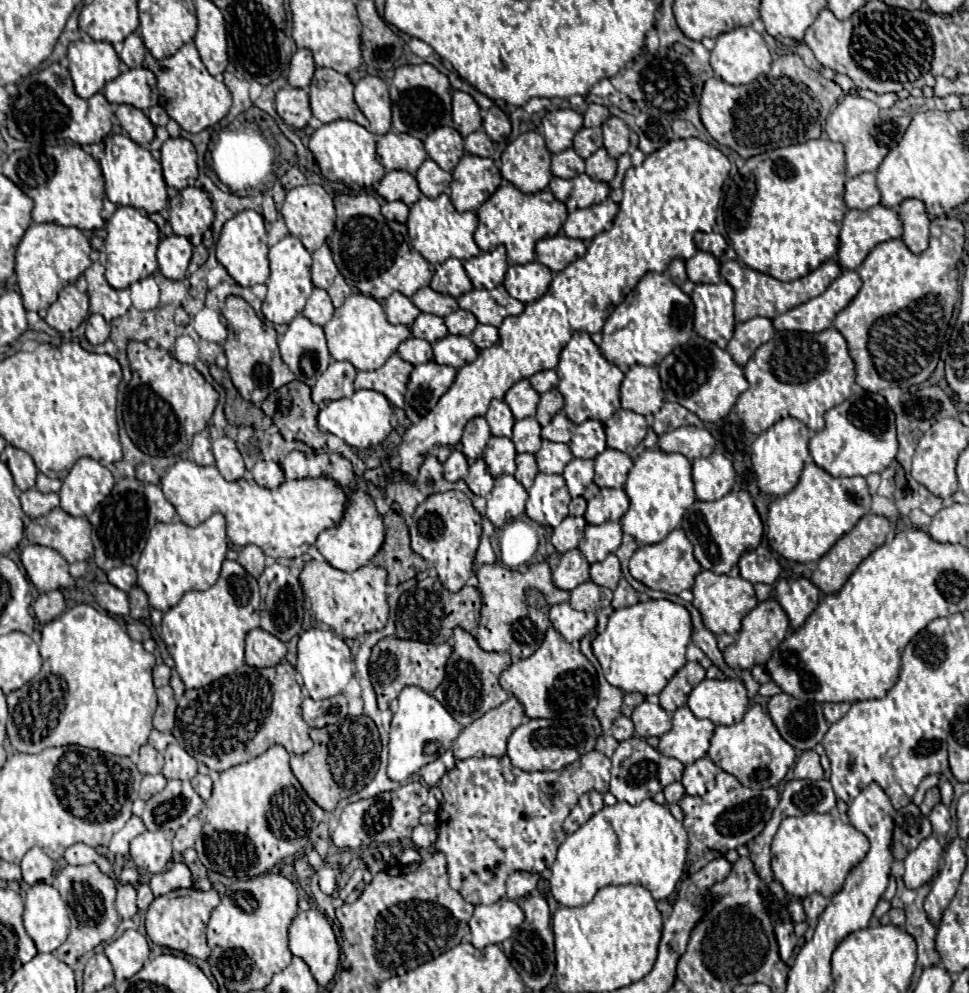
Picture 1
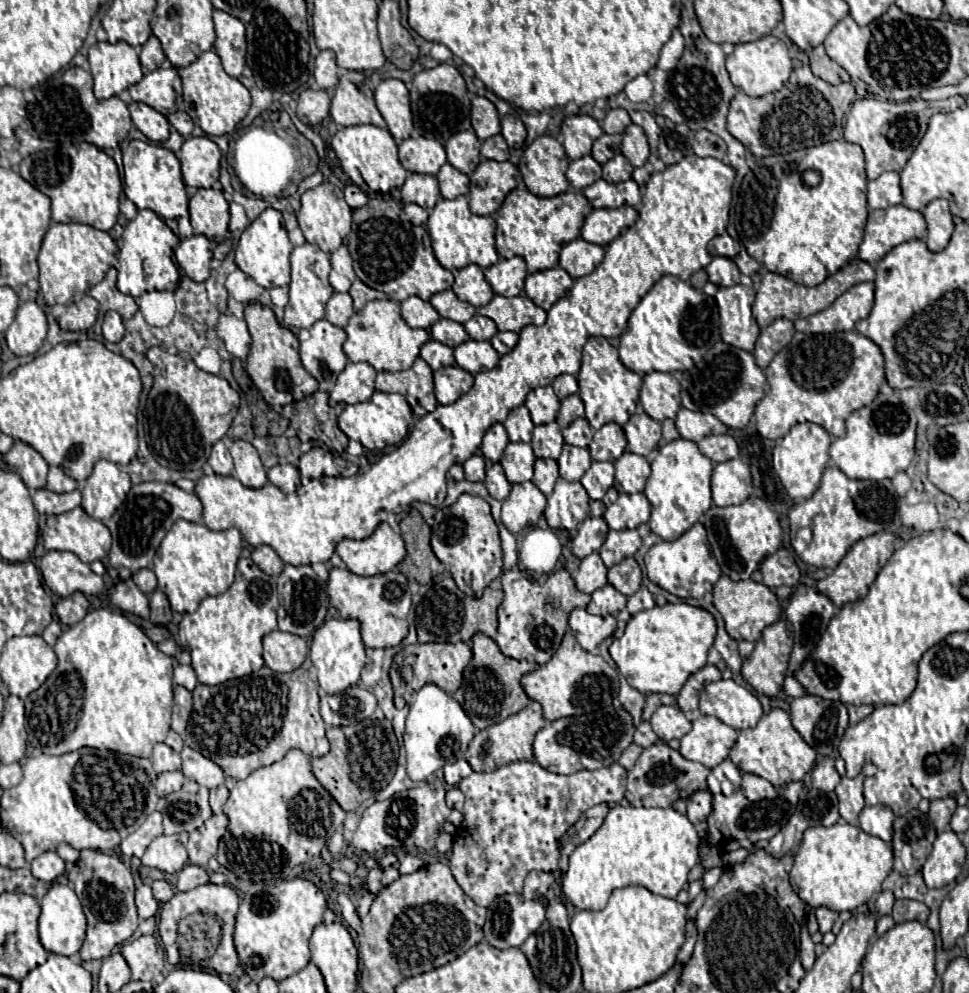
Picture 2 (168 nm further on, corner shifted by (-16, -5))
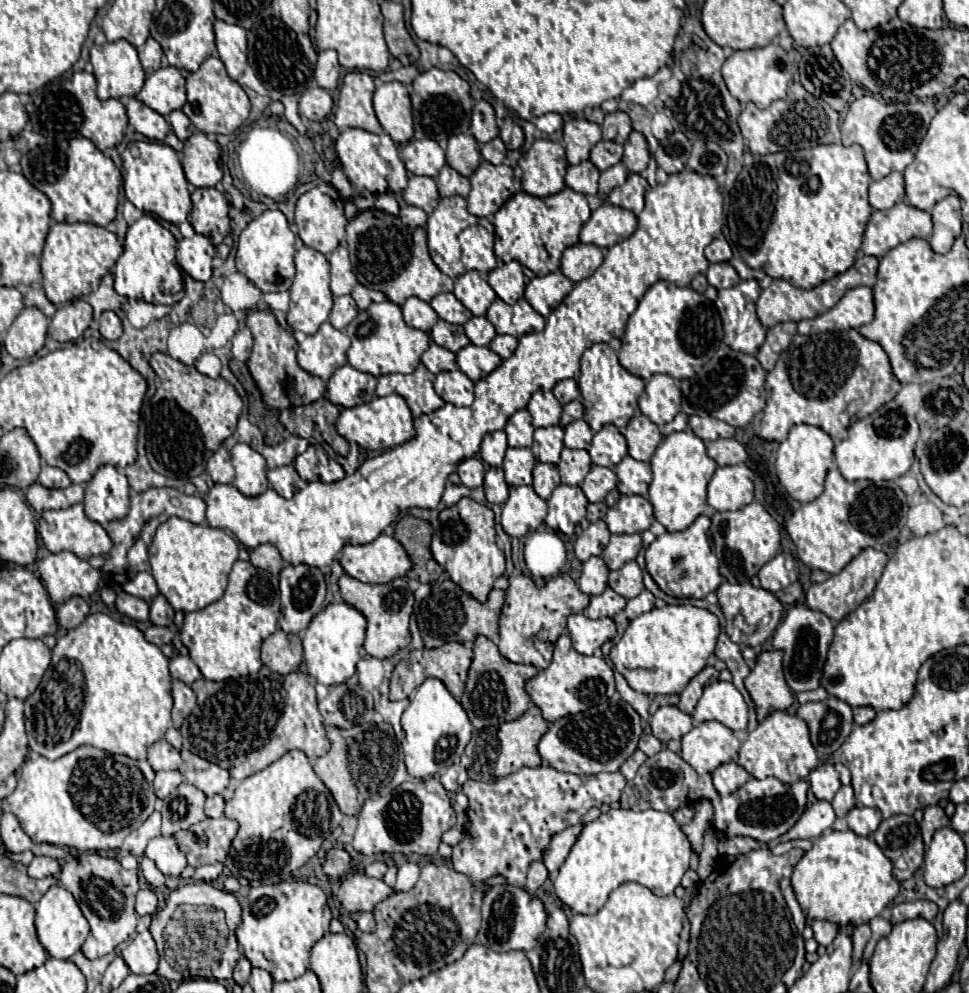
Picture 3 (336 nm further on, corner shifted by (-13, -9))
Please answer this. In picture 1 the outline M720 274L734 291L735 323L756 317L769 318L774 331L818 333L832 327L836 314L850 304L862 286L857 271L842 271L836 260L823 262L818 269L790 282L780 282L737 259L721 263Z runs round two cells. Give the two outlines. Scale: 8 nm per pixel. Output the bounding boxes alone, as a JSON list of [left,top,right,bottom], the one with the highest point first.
[[720,259,842,323],[772,271,861,333]]

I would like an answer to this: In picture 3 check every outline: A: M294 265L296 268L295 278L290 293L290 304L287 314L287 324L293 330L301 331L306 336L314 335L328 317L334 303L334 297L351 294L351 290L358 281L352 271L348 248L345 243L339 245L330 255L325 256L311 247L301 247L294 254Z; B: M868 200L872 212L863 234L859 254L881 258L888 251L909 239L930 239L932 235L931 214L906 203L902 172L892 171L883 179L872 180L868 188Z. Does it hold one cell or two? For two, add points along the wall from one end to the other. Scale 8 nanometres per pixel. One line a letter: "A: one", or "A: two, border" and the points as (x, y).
A: two, border (326, 256), (325, 258), (329, 263), (329, 290), (334, 296)
B: two, border (905, 202), (897, 202), (886, 209), (872, 210)

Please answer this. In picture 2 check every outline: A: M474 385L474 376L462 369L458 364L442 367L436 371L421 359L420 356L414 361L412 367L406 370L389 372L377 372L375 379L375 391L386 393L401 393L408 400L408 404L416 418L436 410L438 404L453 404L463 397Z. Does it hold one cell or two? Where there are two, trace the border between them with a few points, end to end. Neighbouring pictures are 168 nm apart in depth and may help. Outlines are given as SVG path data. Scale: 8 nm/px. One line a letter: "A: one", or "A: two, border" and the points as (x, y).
A: two, border (433, 371), (433, 390), (438, 403)

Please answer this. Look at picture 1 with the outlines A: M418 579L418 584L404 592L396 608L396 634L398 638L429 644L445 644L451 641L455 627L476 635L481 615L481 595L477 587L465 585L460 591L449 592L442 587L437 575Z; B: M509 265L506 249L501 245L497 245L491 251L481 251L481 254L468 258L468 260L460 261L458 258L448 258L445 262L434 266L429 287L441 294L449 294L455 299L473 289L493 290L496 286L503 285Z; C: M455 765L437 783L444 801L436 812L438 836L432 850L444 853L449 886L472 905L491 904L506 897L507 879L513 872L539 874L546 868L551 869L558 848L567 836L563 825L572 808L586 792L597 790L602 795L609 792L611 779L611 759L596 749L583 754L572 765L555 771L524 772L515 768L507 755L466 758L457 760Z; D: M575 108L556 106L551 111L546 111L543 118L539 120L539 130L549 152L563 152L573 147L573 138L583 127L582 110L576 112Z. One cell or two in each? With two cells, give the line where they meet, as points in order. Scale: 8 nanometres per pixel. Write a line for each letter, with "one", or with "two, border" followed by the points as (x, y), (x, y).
A: one
B: two, border (462, 261), (461, 264), (473, 288)
C: one
D: one

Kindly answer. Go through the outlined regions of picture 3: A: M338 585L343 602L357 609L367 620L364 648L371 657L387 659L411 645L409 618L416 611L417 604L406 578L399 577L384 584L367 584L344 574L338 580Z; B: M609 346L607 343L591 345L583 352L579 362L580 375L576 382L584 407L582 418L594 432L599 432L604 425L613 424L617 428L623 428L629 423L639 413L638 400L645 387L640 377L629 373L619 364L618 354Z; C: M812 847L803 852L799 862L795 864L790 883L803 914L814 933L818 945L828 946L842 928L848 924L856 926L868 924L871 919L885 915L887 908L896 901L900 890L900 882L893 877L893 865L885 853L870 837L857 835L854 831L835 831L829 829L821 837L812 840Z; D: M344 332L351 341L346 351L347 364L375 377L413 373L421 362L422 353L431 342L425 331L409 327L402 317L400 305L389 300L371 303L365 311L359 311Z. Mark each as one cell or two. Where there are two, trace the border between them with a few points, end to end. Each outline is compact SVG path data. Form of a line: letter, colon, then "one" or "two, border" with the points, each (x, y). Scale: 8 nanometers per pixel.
A: one
B: one
C: two, border (810, 922), (813, 919), (830, 920), (841, 928)
D: one

